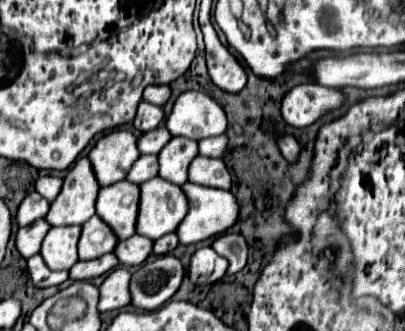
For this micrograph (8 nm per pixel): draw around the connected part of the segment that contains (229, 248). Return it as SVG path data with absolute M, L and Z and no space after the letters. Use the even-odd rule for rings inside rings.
M223 233L223 235L215 237L211 247L221 257L225 257L229 261L227 275L233 275L233 273L237 273L237 271L241 271L245 267L245 263L247 263L247 241L243 239L243 235Z

